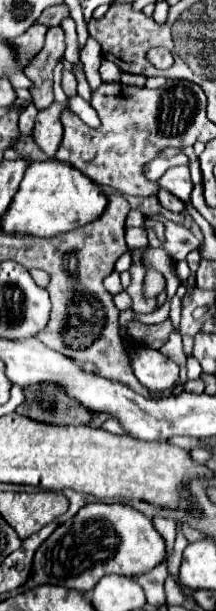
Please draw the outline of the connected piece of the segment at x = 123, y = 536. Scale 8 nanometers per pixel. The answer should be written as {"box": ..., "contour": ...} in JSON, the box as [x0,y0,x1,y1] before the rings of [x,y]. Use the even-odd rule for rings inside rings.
{"box":[31,503,167,593],"contour":[[[91,503],[79,509],[79,513],[73,519],[59,525],[53,531],[53,535],[39,547],[33,559],[31,587],[51,583],[51,585],[63,585],[69,589],[77,589],[81,593],[89,593],[99,583],[99,579],[105,575],[137,577],[161,565],[165,559],[167,559],[165,539],[157,533],[149,517],[145,517],[143,513],[135,511],[131,505],[125,505],[125,503]]]}

